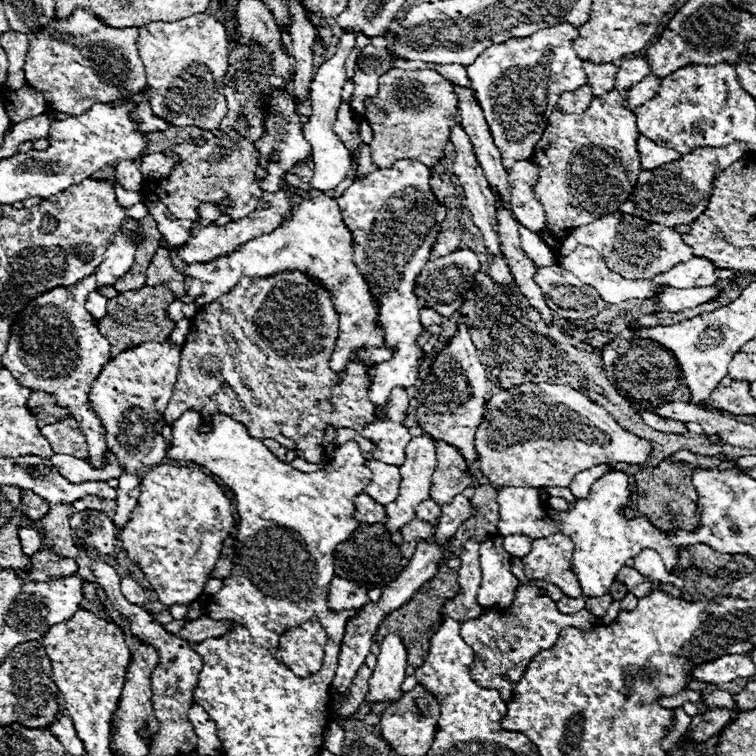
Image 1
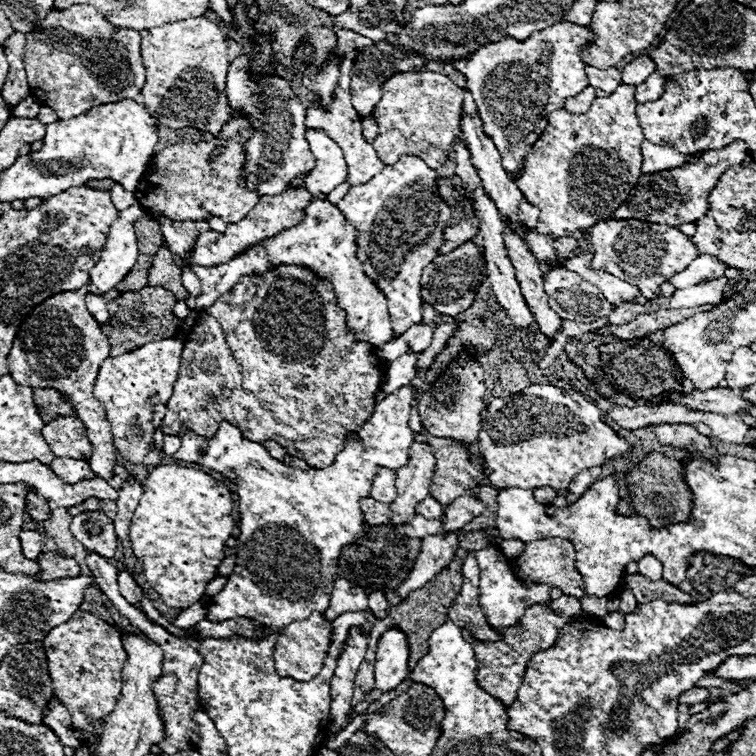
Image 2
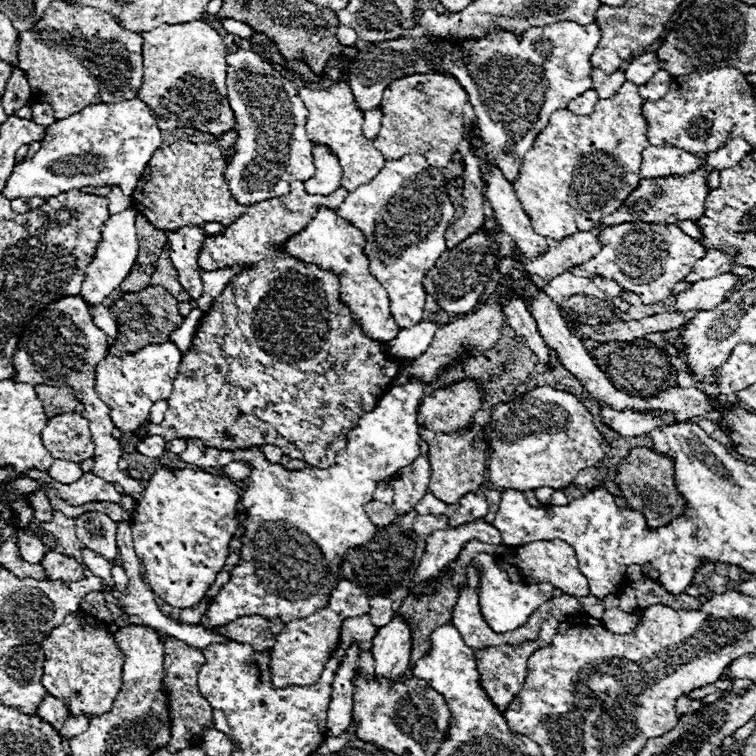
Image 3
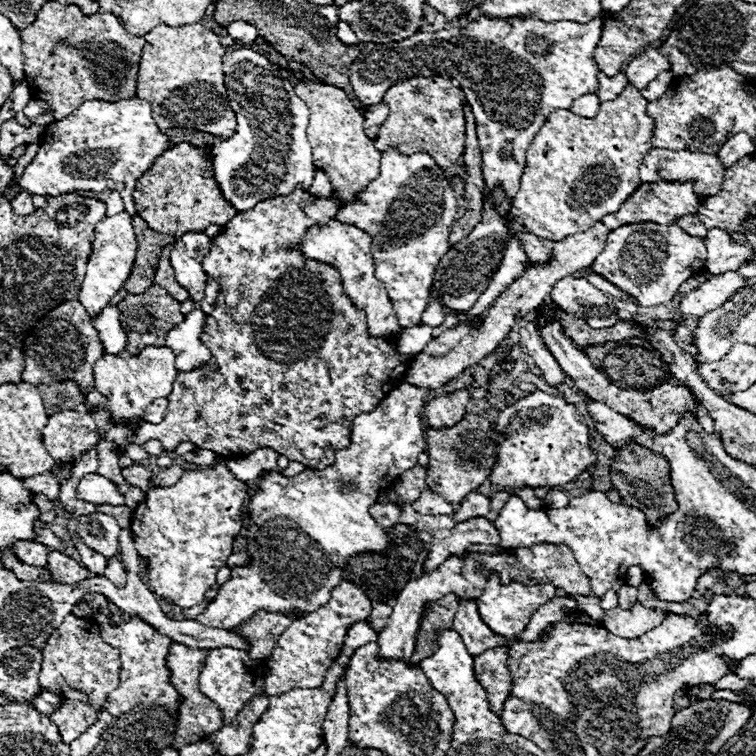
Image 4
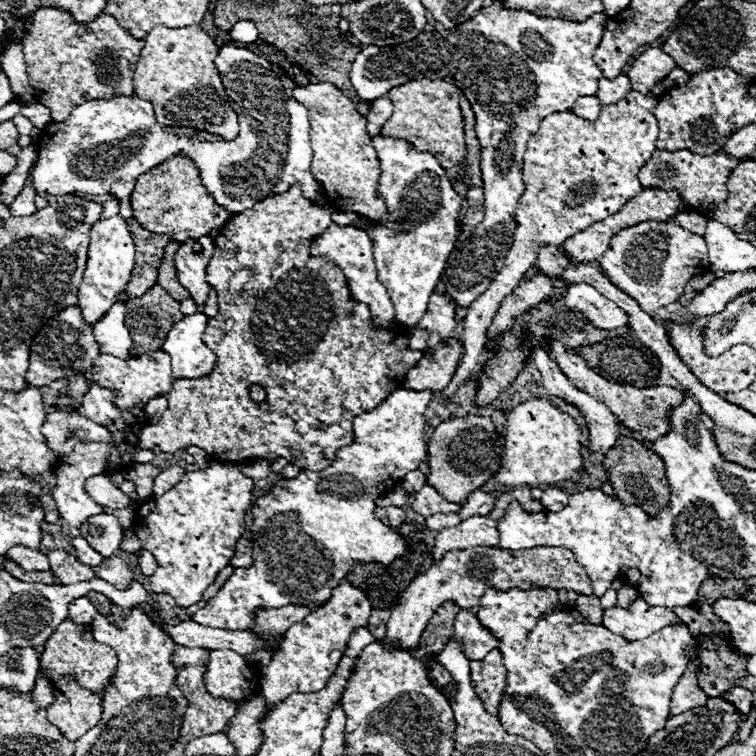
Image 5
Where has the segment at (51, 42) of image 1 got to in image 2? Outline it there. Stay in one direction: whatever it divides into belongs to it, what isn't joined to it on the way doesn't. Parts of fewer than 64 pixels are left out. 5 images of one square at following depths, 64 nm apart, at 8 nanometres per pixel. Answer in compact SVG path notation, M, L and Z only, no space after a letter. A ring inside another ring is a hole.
M78 4L64 12L52 8L46 20L42 20L34 32L26 34L26 44L24 68L31 93L44 102L44 106L50 106L60 118L78 116L88 112L94 104L117 102L122 100L122 96L136 98L146 82L146 70L140 56L140 32L112 26L94 6Z

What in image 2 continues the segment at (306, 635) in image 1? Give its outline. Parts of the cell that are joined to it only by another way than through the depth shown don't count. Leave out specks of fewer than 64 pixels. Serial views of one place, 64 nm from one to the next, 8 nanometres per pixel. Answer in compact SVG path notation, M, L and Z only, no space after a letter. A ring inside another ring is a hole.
M316 612L308 620L292 622L286 628L282 628L274 646L274 664L278 674L292 676L294 680L302 680L302 682L312 680L324 664L324 658L330 646L330 630L332 630L330 624Z

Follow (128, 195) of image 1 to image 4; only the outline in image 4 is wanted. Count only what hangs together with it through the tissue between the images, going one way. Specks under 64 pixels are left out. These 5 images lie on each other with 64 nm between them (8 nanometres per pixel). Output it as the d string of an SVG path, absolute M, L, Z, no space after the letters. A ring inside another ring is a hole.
M110 192L110 196L106 198L106 216L114 216L118 212L124 210L124 202L120 198L118 192Z

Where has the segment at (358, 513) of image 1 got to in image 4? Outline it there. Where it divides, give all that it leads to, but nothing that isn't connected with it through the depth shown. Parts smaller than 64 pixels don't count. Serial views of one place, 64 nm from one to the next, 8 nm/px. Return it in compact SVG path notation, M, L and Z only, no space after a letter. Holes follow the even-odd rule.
M372 504L370 506L370 516L382 526L382 528L390 528L394 524L398 524L398 516L400 516L400 510L394 506L394 504Z

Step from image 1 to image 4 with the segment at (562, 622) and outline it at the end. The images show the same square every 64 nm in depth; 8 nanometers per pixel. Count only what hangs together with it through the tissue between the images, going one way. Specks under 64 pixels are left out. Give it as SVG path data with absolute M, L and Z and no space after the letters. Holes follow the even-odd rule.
M492 648L492 650L486 650L478 656L474 656L474 672L478 676L478 682L482 684L482 688L486 688L486 696L490 700L490 708L494 712L502 712L504 708L504 702L506 698L510 696L512 692L512 674L508 670L508 648Z

